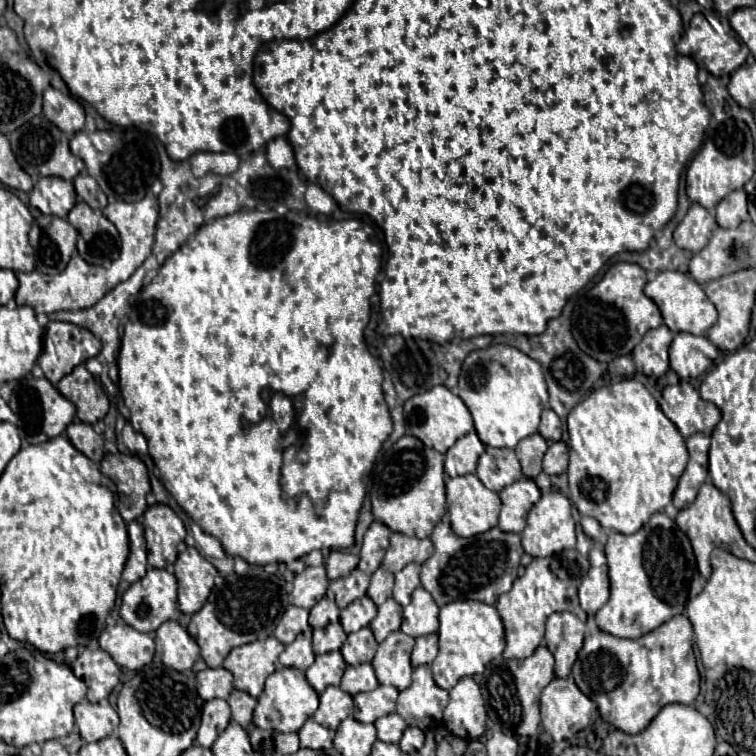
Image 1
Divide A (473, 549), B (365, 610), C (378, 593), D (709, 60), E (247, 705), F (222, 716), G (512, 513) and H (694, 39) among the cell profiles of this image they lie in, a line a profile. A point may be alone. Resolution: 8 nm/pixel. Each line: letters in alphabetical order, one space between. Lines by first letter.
A
B
C
D H
E
F
G

